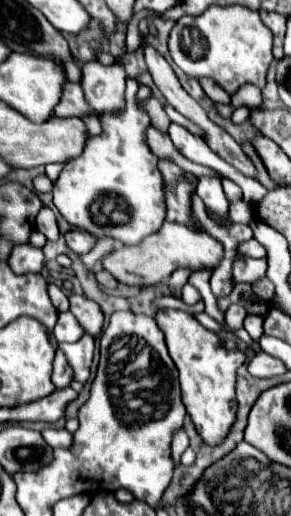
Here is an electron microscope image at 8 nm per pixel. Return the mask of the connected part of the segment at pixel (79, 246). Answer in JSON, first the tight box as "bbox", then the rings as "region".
{"bbox":[65,229,97,255],"region":[[[73,229],[73,231],[65,233],[65,241],[67,241],[71,251],[75,251],[77,255],[85,255],[85,253],[89,253],[93,249],[93,245],[97,243],[97,237],[87,233],[87,231]]]}

